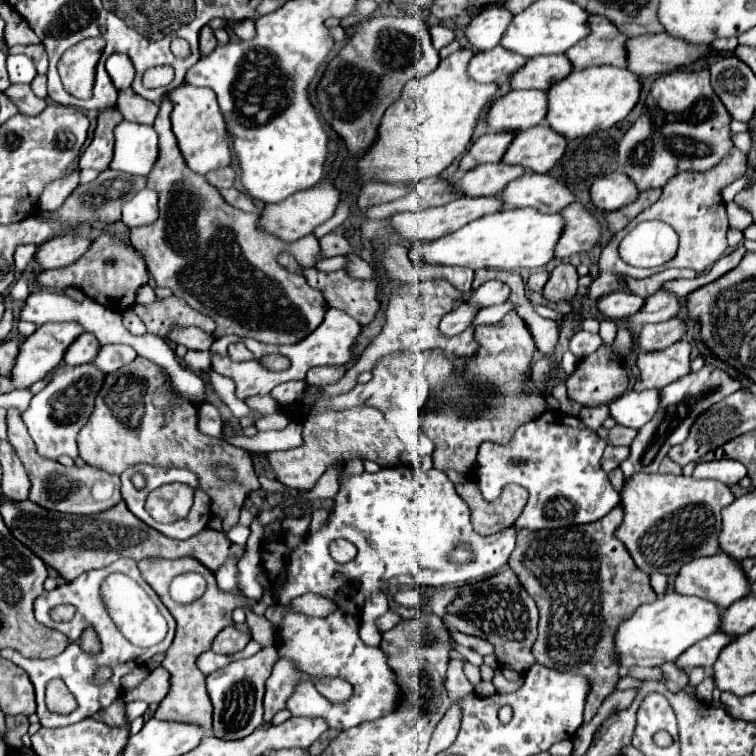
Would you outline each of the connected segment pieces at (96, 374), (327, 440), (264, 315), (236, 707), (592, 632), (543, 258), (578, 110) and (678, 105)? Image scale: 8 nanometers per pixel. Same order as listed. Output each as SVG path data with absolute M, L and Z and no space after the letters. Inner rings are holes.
M83 364L75 368L61 366L53 372L47 388L33 396L29 408L23 412L23 420L29 428L39 456L49 460L57 460L59 456L77 458L77 434L93 412L93 402L101 388L103 376L105 374L99 372L93 364Z
M353 406L347 410L313 410L303 420L303 444L299 448L291 448L285 452L269 452L265 454L269 470L275 474L279 482L297 490L313 490L321 474L335 462L347 460L351 456L367 458L377 462L379 466L397 466L399 454L403 446L395 440L389 422L385 422L383 414L377 408L369 406Z
M163 98L163 104L153 123L159 134L159 160L155 162L155 168L147 178L147 188L159 192L159 218L147 226L133 228L129 240L137 248L141 248L147 260L149 274L155 278L157 286L169 288L173 296L187 300L187 304L193 310L207 314L215 320L215 338L235 334L255 338L257 342L301 342L323 322L329 304L323 292L311 288L307 280L303 280L303 276L291 274L285 268L281 268L277 264L277 254L289 252L297 258L301 266L315 266L317 260L323 260L319 240L313 234L303 236L297 242L279 240L277 236L259 228L259 214L247 214L229 206L219 194L219 190L205 180L205 176L193 172L187 166L185 158L181 156L177 138L171 132L170 114L171 102Z
M275 644L259 650L255 656L231 662L229 666L207 676L207 692L213 702L213 736L221 740L239 740L263 724L265 680L279 660Z
M619 504L607 516L591 524L519 532L517 546L509 558L511 570L539 608L539 636L533 644L535 660L551 668L567 668L591 676L585 722L595 716L603 698L611 694L619 682L615 628L619 628L627 616L633 616L635 608L657 598L649 584L649 574L635 566L631 554L615 536L621 520L623 508Z
M515 208L515 210L503 210L491 216L483 216L479 220L473 220L471 224L463 226L461 230L453 232L451 236L433 240L431 244L419 244L411 250L411 260L423 264L423 260L429 260L429 264L445 264L445 266L467 266L467 268L499 268L499 270L519 270L519 268L541 268L547 262L555 258L555 246L559 236L565 230L565 218L559 214L543 214L535 208Z
M595 66L573 70L571 76L549 88L549 114L545 122L555 128L555 132L563 132L563 136L569 140L575 136L589 136L625 120L633 106L639 102L641 90L641 76L633 74L627 68Z
M677 70L671 74L665 74L655 80L651 94L647 96L645 112L639 116L639 120L627 130L627 134L619 142L619 168L635 180L639 190L647 188L661 188L679 172L705 172L715 168L723 158L731 156L733 140L731 140L731 114L719 100L719 96L713 92L709 84L709 70L699 72L687 72Z

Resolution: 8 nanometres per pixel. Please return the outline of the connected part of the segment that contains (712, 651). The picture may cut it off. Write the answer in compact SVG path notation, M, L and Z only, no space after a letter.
M715 632L715 636L707 636L707 640L703 640L703 644L695 644L695 648L689 648L687 652L683 652L683 656L679 656L679 660L675 660L675 664L679 668L693 668L693 666L703 666L709 668L715 664L717 656L721 654L721 650L731 644L735 640L735 636L727 636L725 632Z

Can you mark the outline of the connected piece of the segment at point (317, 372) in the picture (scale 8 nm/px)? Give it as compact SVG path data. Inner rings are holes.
M315 366L311 372L307 372L307 384L311 386L323 386L323 384L333 384L345 374L345 366Z

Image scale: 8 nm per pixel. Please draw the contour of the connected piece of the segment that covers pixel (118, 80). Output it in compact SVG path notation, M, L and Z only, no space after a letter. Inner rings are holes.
M119 52L111 54L107 58L105 66L107 66L107 72L109 72L109 76L111 76L111 80L113 80L113 84L115 84L117 90L131 86L135 70L133 70L131 60L125 54L119 54Z

